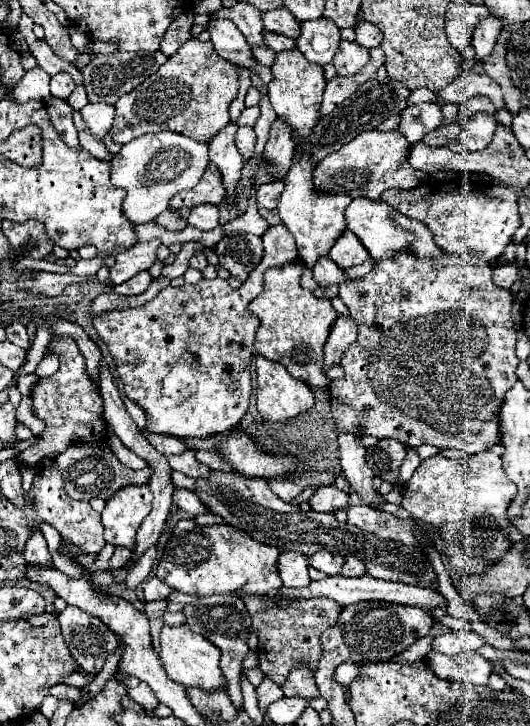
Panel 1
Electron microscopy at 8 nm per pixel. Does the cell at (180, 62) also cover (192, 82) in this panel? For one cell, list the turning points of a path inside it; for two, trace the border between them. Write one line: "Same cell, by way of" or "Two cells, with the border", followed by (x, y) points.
Same cell, by way of (186, 72)

